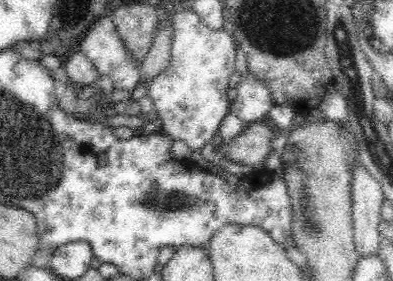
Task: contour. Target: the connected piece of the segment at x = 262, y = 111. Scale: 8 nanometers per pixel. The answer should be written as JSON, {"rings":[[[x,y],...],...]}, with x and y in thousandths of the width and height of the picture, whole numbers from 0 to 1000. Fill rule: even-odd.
{"rings":[[[628,256],[623,270],[613,270],[603,327],[603,356],[593,363],[583,399],[598,406],[618,441],[679,434],[679,413],[700,377],[700,356],[669,278],[654,278],[639,256]]]}

